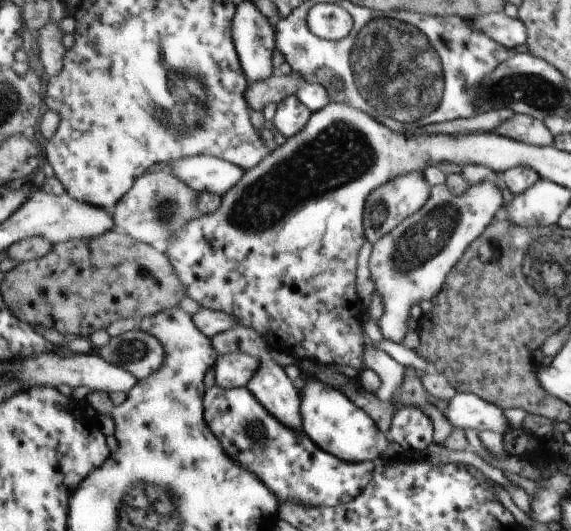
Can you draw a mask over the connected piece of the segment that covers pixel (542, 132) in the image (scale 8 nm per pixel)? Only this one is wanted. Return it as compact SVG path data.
M512 114L512 116L492 128L494 134L516 140L516 142L534 146L551 146L553 137L543 122L527 115Z

